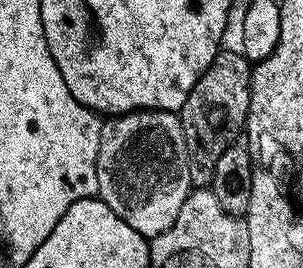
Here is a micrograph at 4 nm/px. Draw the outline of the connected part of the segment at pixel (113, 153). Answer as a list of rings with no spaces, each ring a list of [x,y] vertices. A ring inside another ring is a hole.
[[[130,111],[127,115],[107,118],[100,133],[100,149],[96,153],[97,198],[102,199],[136,233],[153,237],[164,233],[174,224],[180,213],[180,205],[190,196],[190,158],[182,120],[172,111]]]

